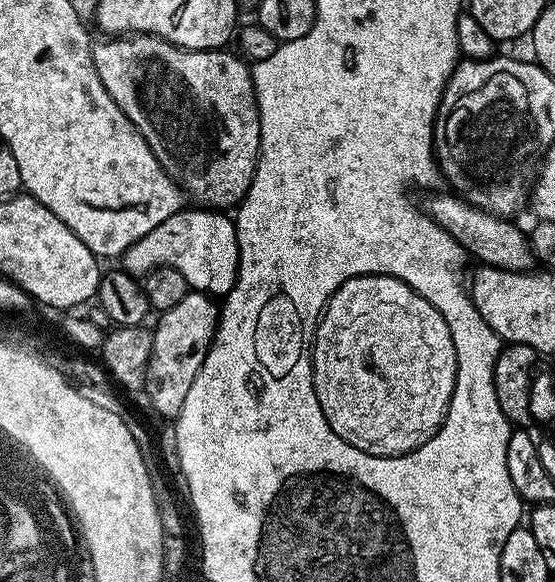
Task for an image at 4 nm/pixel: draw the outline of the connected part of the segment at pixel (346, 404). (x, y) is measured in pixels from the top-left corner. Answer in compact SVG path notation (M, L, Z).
M401 276L390 279L358 279L348 283L332 301L332 307L328 311L328 317L324 325L320 325L320 341L318 341L318 353L316 353L316 381L318 388L314 393L320 393L322 400L318 403L324 405L324 413L328 415L328 425L332 433L336 433L339 443L348 445L348 449L357 449L359 453L368 453L368 457L400 457L412 453L428 453L432 446L432 437L440 433L442 423L448 421L448 409L452 401L452 393L456 389L456 345L452 341L452 329L448 329L448 321L444 321L440 309L424 293L418 292L414 284L409 280L401 279Z

